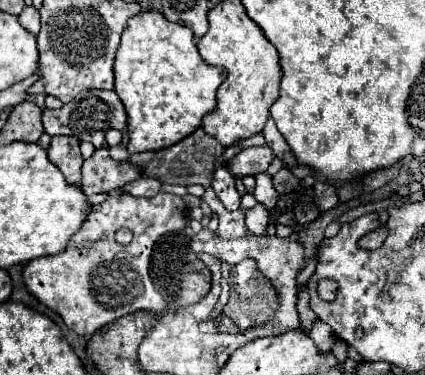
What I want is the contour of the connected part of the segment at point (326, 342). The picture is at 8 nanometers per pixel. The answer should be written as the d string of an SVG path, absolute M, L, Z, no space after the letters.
M320 320L314 324L310 336L312 336L312 340L316 342L316 346L318 346L320 352L330 352L332 346L334 346L334 340L336 340L334 334L332 334L332 330L326 328L326 324L320 322Z

